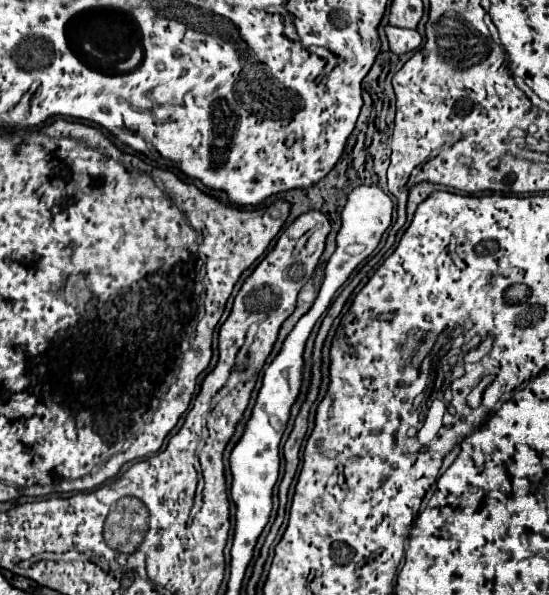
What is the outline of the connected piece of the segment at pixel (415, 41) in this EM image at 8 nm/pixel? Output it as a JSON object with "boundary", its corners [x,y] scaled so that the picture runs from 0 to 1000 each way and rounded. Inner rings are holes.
{"boundary":[[[703,42],[699,49],[703,55],[703,66],[710,72],[710,86],[714,89],[743,89],[743,86],[754,86],[765,79],[769,72],[769,62],[761,52],[747,52],[747,49],[721,49],[714,42]]]}

